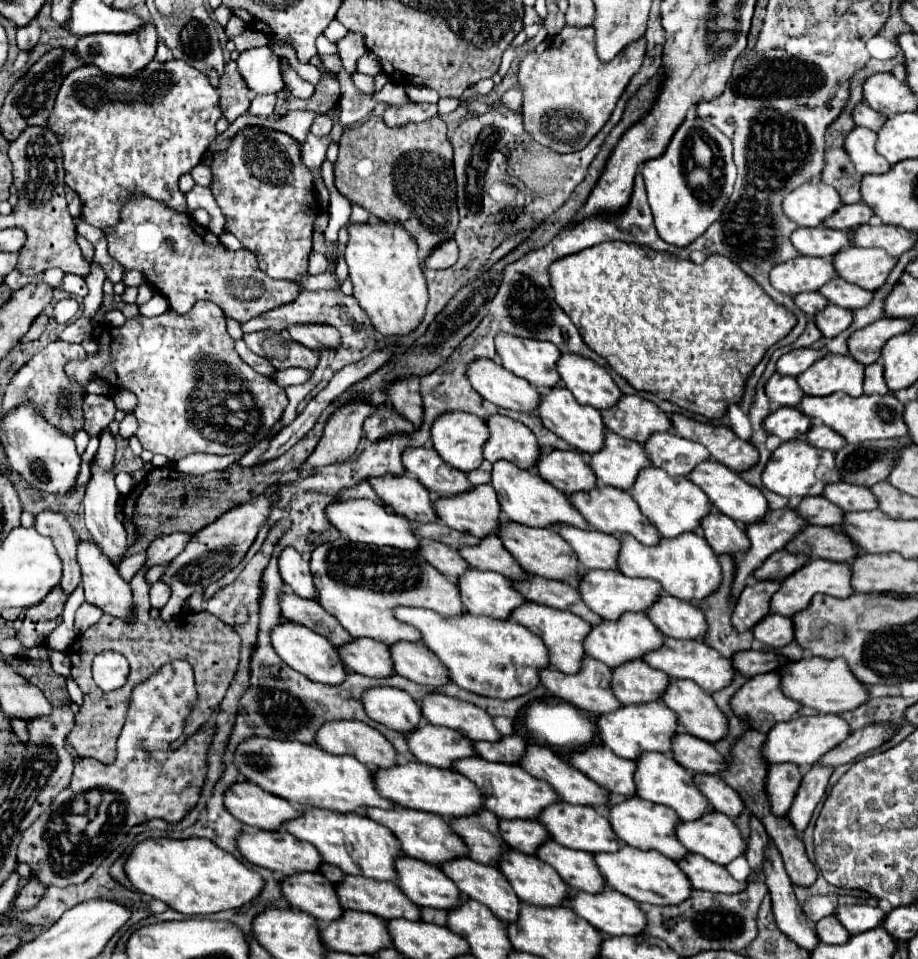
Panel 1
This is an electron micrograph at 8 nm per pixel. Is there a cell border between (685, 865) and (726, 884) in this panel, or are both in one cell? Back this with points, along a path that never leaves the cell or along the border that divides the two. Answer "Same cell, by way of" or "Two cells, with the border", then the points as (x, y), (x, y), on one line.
Same cell, by way of (695, 865), (707, 875)

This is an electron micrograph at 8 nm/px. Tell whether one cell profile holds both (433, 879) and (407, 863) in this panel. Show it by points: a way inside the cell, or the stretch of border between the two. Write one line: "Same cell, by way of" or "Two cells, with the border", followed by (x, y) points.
Same cell, by way of (430, 884)

